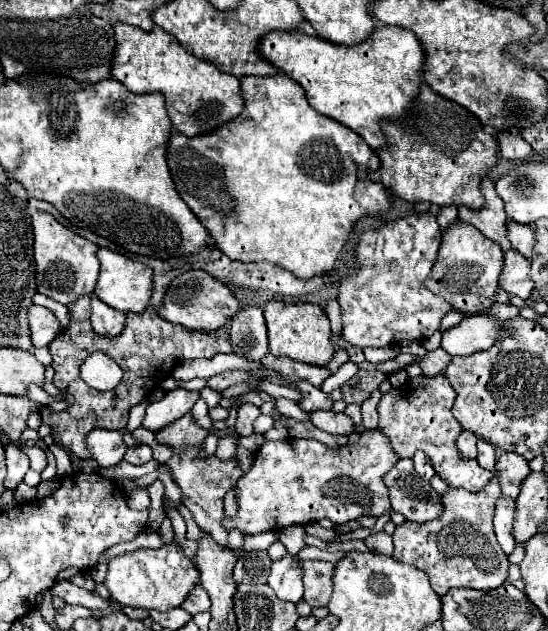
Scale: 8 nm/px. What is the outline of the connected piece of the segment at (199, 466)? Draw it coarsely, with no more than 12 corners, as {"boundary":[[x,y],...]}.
{"boundary":[[168,460],[182,504],[216,544],[228,546],[222,498],[242,470],[236,460]]}

